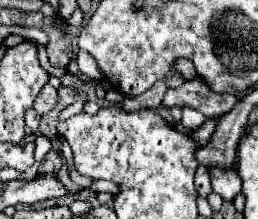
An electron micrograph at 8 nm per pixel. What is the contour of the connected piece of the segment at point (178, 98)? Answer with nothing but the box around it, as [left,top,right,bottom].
[161,78,237,118]

